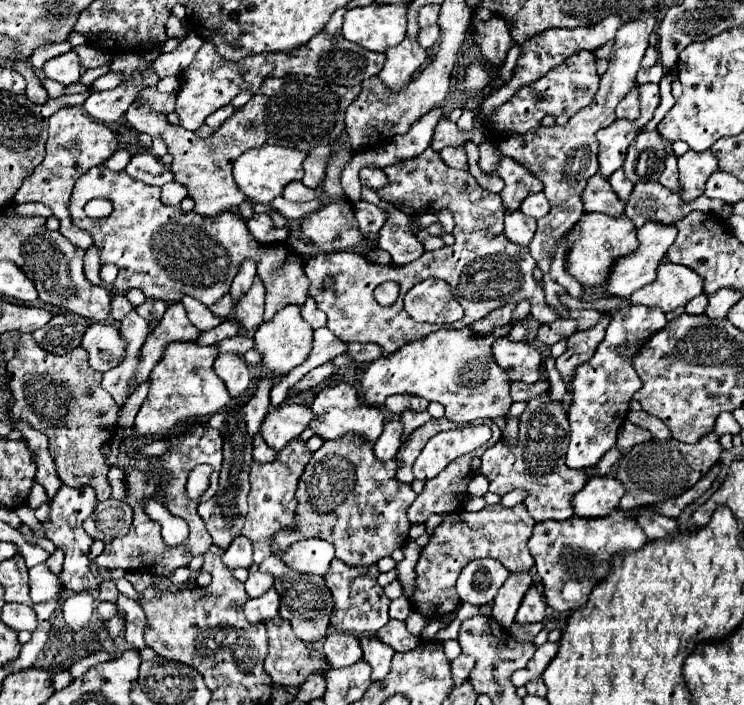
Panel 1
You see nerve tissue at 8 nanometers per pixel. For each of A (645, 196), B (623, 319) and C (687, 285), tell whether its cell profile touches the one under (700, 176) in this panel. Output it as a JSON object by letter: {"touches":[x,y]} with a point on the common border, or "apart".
{"A":{"touches":[689,201]},"B":"apart","C":"apart"}

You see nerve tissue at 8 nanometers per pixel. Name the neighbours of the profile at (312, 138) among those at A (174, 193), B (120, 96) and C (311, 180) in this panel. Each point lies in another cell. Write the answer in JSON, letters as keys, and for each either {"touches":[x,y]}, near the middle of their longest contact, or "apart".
{"A":{"touches":[182,185]},"B":{"touches":[128,108]},"C":{"touches":[319,146]}}

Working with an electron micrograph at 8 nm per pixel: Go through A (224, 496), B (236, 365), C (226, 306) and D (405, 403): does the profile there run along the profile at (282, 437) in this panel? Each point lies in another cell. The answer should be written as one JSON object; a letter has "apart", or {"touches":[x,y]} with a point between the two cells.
{"A":{"touches":[263,419]},"B":"apart","C":"apart","D":"apart"}

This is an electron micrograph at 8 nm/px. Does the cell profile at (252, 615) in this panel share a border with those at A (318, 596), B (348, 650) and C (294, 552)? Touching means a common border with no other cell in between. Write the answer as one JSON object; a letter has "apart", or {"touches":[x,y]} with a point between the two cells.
{"A":{"touches":[278,599]},"B":"apart","C":"apart"}

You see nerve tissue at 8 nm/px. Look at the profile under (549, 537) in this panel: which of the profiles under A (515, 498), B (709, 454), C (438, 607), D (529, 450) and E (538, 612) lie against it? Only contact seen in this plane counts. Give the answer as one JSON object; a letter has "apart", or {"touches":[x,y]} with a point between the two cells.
{"A":"apart","B":{"touches":[629,509]},"C":{"touches":[528,546]},"D":{"touches":[555,519]},"E":{"touches":[542,596]}}

